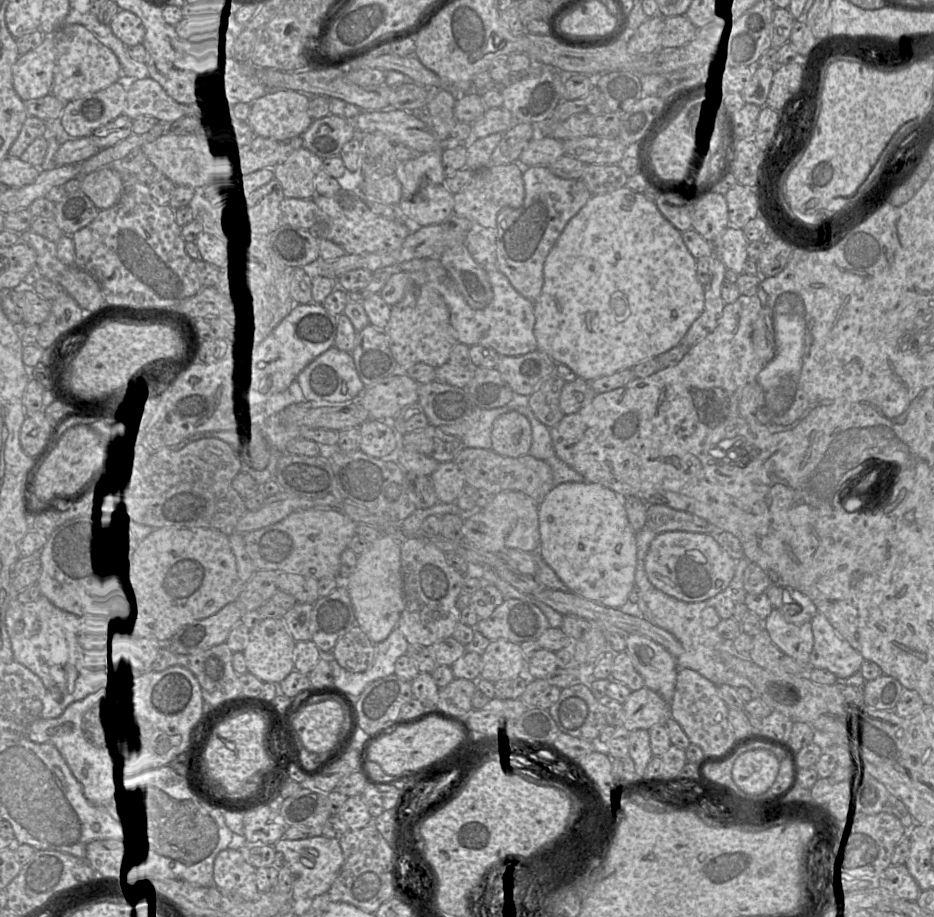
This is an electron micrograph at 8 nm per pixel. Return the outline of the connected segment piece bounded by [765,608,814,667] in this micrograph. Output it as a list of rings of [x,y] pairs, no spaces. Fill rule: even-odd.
[[[776,609],[765,619],[765,630],[773,643],[801,666],[809,667],[814,637],[810,623],[796,625],[788,622]]]

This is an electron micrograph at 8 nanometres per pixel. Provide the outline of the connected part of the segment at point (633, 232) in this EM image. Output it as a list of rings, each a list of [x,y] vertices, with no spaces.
[[[624,186],[605,194],[592,195],[579,212],[569,220],[545,260],[542,291],[534,302],[534,334],[537,340],[537,350],[545,352],[557,364],[565,364],[576,373],[577,377],[588,382],[617,371],[633,368],[647,359],[670,350],[681,342],[692,323],[704,310],[705,290],[697,279],[696,263],[697,259],[683,242],[682,232],[676,229],[662,215],[656,204],[646,198],[643,193],[632,191]]]

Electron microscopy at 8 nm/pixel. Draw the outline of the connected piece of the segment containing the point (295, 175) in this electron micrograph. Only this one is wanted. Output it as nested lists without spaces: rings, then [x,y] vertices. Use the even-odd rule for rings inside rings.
[[[302,147],[273,168],[274,179],[279,182],[285,198],[314,198],[317,193],[313,181],[322,165],[322,158]]]

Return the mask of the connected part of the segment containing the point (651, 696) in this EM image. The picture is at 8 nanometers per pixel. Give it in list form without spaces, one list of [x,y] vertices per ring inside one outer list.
[[[646,687],[631,692],[622,705],[624,733],[649,730],[655,725],[665,724],[670,717],[670,705],[656,692]]]

